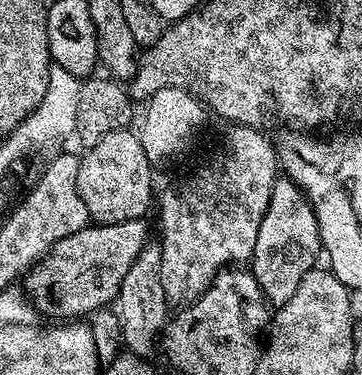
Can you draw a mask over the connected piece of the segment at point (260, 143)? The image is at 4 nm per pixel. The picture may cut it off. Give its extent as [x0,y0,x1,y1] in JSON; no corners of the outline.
[157,125,281,305]

